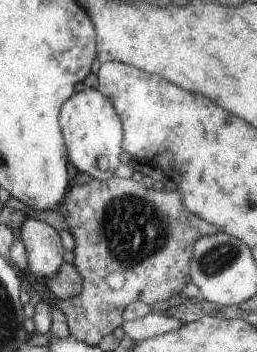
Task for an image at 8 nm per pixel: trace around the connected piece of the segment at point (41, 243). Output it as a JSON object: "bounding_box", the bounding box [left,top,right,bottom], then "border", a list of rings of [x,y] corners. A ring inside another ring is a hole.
{"bounding_box":[19,216,64,279],"border":[[[26,216],[19,234],[25,246],[29,272],[42,279],[55,274],[64,262],[64,249],[57,230]]]}

